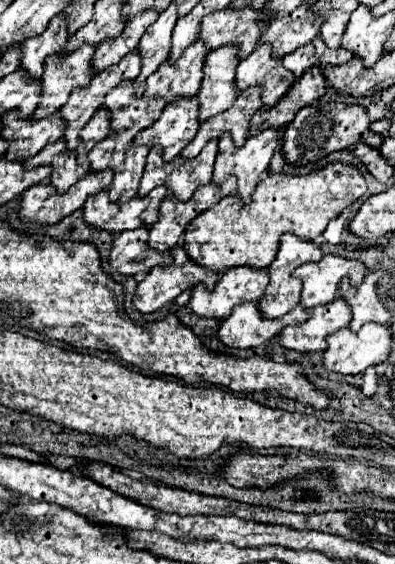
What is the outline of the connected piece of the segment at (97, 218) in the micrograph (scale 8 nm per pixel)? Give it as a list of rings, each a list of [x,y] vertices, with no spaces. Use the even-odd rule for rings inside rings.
[[[158,186],[144,198],[128,202],[110,202],[108,190],[90,196],[82,208],[84,222],[92,228],[106,230],[112,234],[124,230],[136,230],[138,226],[152,226],[158,216],[158,206],[166,196],[166,188]]]

